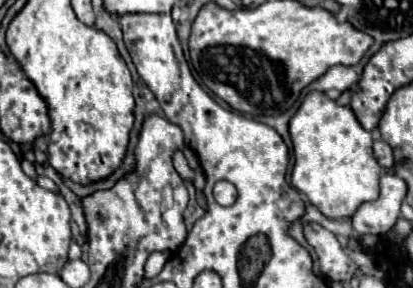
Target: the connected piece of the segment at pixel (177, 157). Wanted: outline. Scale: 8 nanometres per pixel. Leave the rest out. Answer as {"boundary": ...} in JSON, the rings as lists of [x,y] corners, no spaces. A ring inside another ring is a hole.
{"boundary":[[[177,150],[173,156],[173,165],[184,182],[193,181],[194,170],[190,168],[183,153],[179,150]]]}

